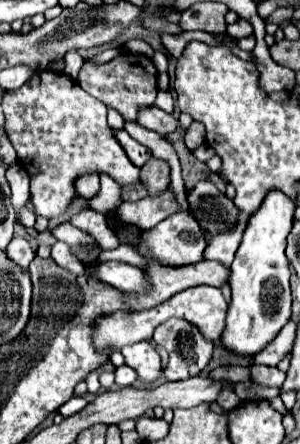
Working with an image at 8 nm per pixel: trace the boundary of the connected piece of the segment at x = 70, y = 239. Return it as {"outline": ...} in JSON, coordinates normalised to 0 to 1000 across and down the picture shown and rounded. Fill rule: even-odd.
{"outline":[[[213,502],[213,507],[187,511],[173,525],[180,525],[180,534],[187,534],[187,538],[200,538],[200,543],[227,547],[233,556],[307,547],[307,529],[293,529],[287,520],[273,520],[273,516],[260,516],[260,511],[247,511],[240,502]]]}

